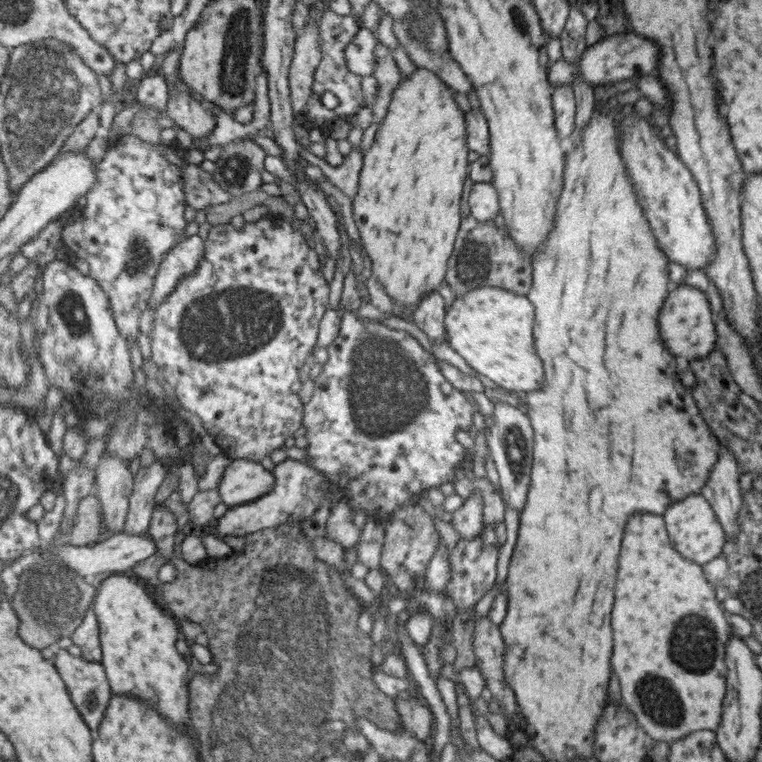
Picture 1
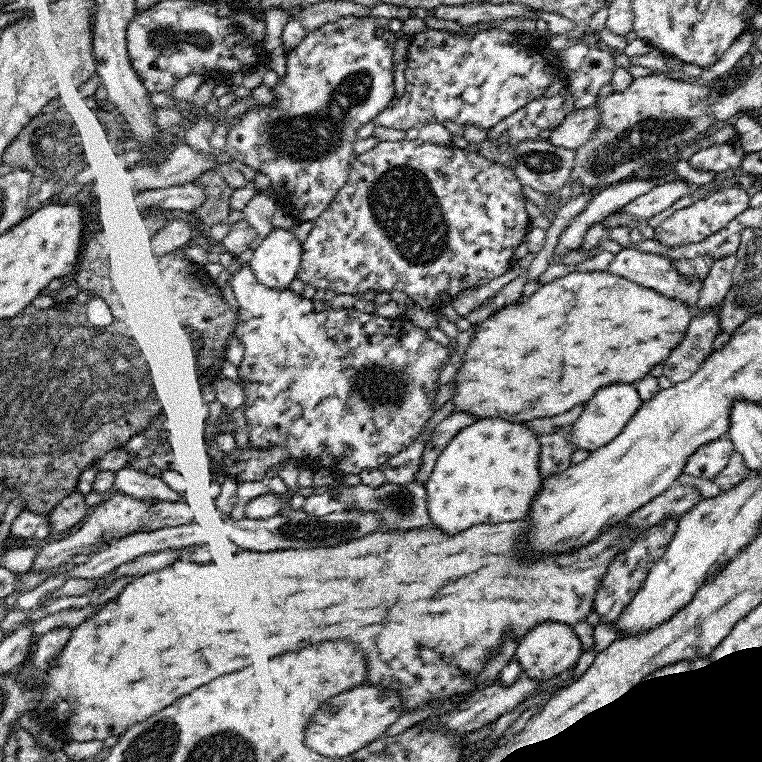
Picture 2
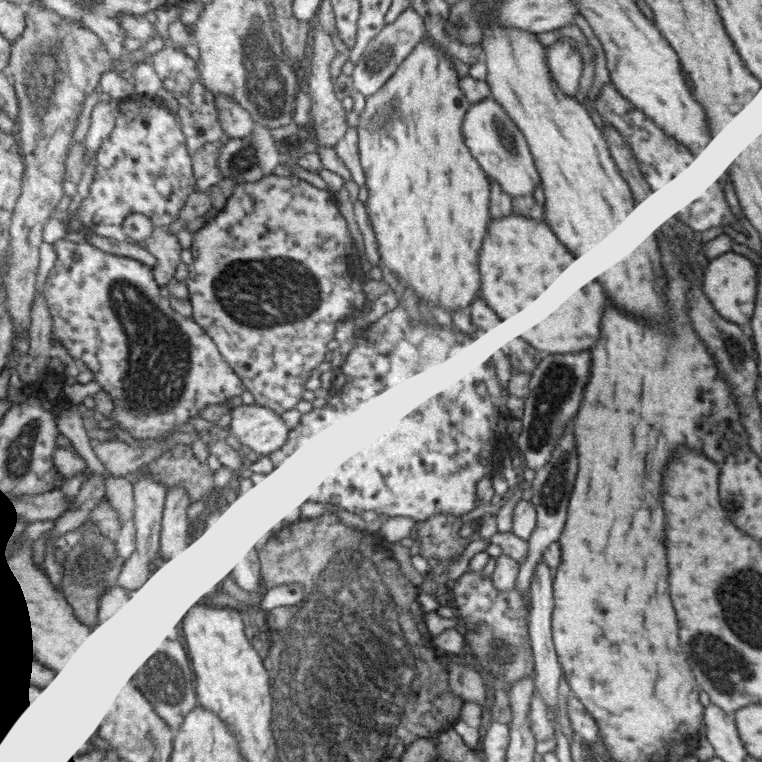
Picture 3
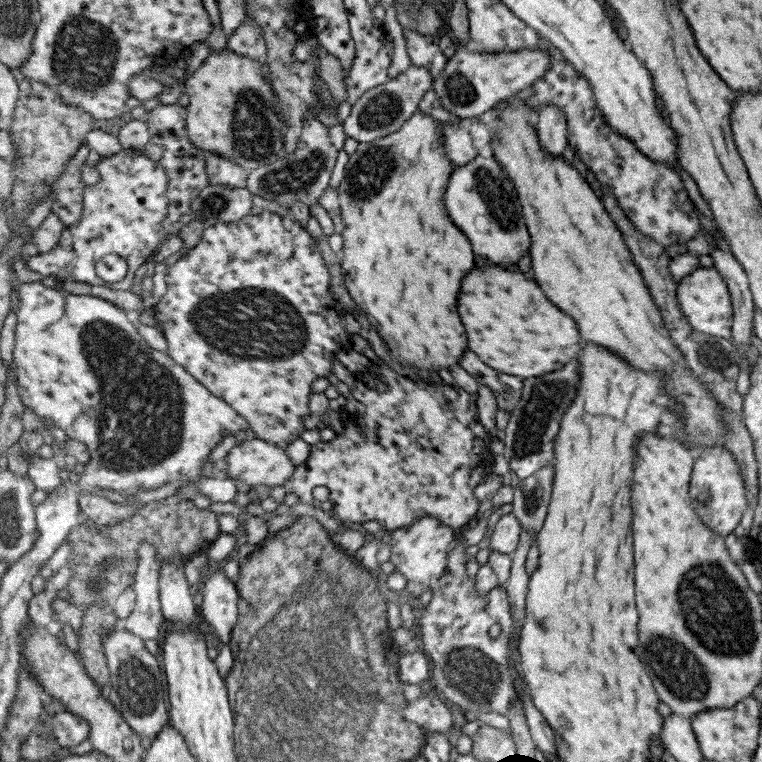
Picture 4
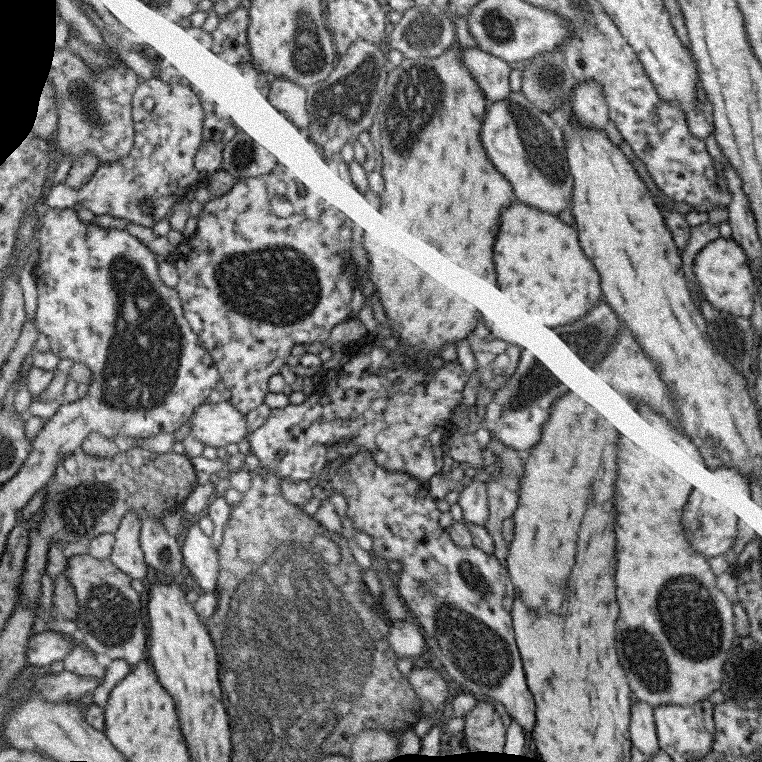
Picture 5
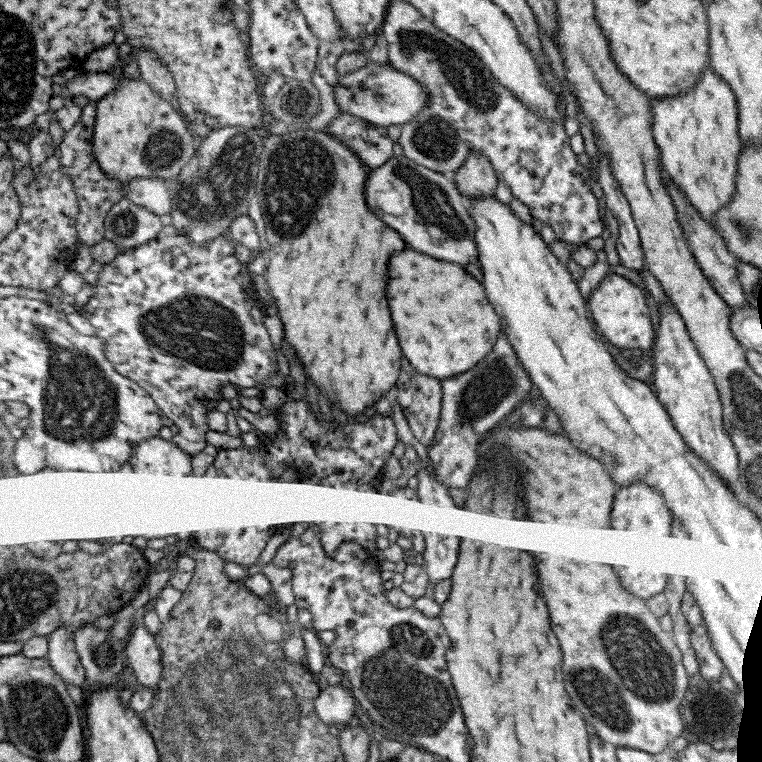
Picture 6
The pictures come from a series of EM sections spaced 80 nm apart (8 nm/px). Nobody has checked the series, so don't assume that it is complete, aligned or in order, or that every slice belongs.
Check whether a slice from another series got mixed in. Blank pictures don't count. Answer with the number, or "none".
none

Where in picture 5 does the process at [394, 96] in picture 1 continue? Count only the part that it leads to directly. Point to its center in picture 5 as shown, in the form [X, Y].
[442, 199]

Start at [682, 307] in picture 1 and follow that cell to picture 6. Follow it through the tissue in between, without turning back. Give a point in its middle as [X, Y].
[619, 309]

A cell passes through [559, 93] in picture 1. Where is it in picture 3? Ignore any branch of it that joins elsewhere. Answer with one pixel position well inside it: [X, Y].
[563, 62]

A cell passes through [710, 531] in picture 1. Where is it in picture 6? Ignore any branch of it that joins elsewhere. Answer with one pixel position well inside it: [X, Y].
[642, 525]

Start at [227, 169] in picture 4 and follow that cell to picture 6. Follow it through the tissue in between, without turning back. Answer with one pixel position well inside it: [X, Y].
[153, 194]

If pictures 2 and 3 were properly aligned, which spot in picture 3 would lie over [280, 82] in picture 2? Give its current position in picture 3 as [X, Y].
[97, 367]

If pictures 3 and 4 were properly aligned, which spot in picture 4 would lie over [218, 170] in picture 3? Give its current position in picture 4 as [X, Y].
[196, 207]

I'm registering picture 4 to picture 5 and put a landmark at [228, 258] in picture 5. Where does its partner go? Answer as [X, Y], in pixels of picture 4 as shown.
[207, 305]

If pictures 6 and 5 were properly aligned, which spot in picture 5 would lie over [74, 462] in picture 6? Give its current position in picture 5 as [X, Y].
[123, 433]

